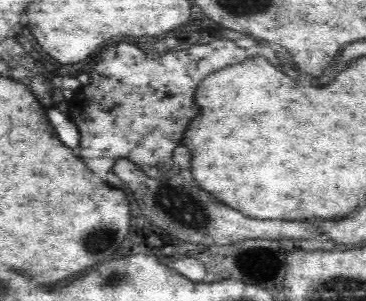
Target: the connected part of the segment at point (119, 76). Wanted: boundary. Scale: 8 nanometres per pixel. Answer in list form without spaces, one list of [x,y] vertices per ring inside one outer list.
[[[213,39],[203,45],[191,45],[183,51],[153,51],[147,53],[133,43],[119,43],[111,45],[103,51],[101,63],[91,69],[90,79],[83,85],[81,91],[75,91],[70,101],[68,115],[78,125],[81,132],[79,155],[87,159],[98,157],[125,158],[137,164],[149,177],[167,176],[173,166],[173,155],[177,146],[181,145],[181,135],[185,131],[189,119],[197,113],[194,105],[194,91],[199,82],[209,74],[219,71],[229,64],[237,63],[253,55],[269,57],[269,51],[263,45],[253,47],[239,47],[231,39]]]

